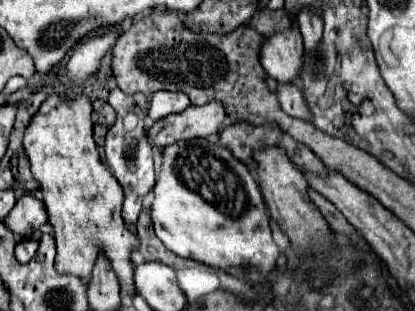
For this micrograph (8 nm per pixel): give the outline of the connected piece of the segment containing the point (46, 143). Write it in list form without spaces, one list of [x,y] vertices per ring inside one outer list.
[[[54,93],[48,95],[48,99],[40,105],[40,109],[34,113],[34,117],[30,119],[24,131],[24,151],[30,161],[32,175],[40,183],[40,189],[44,193],[48,219],[54,227],[56,249],[58,249],[56,269],[60,273],[72,273],[88,283],[96,257],[100,251],[104,251],[112,261],[112,267],[120,279],[122,289],[134,293],[134,265],[130,263],[130,251],[138,245],[138,239],[126,229],[126,223],[120,217],[122,187],[100,159],[98,147],[92,139],[94,125],[90,117],[92,117],[92,103],[86,95],[78,95],[74,99],[66,99]]]

